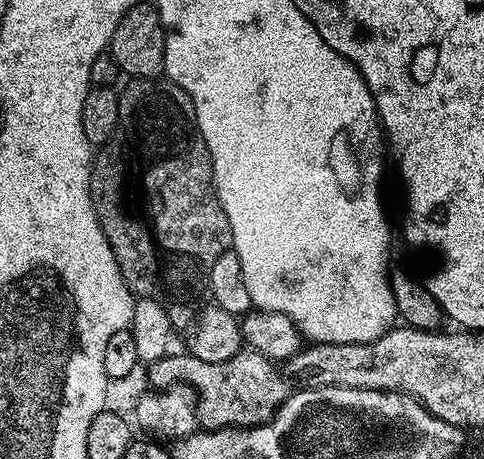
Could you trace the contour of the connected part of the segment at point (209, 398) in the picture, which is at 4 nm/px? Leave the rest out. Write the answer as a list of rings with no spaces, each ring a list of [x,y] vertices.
[[[242,349],[235,357],[218,363],[199,361],[199,357],[188,353],[168,353],[150,364],[148,373],[149,387],[153,389],[188,383],[197,392],[197,422],[207,431],[222,431],[224,427],[258,427],[266,423],[291,394],[290,384],[278,364],[250,349]]]

